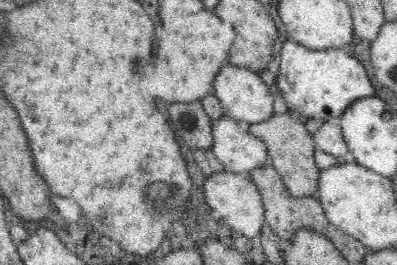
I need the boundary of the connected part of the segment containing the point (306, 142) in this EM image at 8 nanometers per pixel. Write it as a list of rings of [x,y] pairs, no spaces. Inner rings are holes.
[[[289,112],[282,116],[273,116],[259,124],[251,124],[249,133],[259,137],[265,142],[270,156],[270,164],[281,176],[287,190],[295,197],[318,195],[318,182],[320,170],[315,163],[316,145],[313,135],[305,127],[304,123]]]

